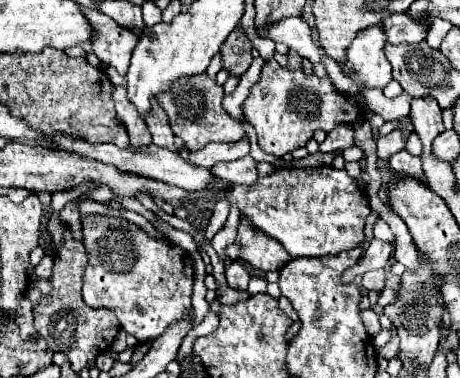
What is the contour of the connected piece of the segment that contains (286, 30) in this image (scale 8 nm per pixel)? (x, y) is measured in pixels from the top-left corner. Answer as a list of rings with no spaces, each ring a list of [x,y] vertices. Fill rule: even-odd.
[[[302,17],[282,19],[282,21],[274,23],[262,37],[268,37],[268,39],[288,45],[292,51],[310,59],[312,63],[320,63],[322,57],[328,57],[328,53],[320,45],[320,41],[316,41],[312,37],[312,29]]]

